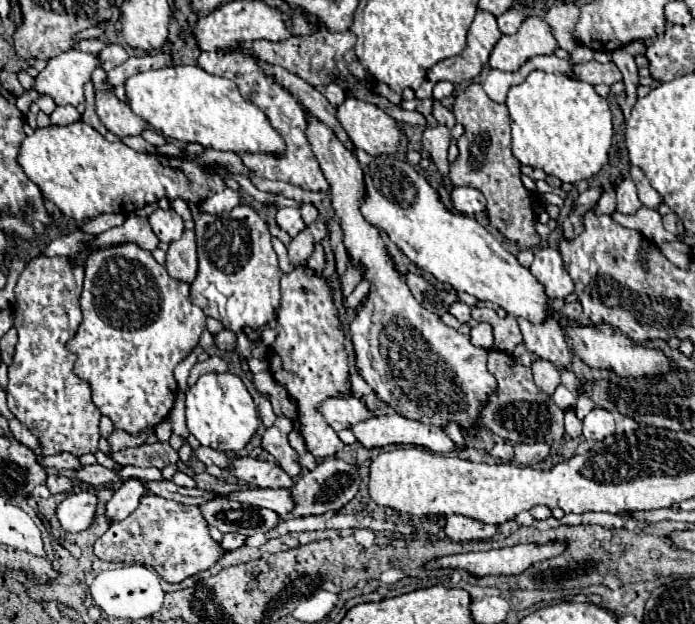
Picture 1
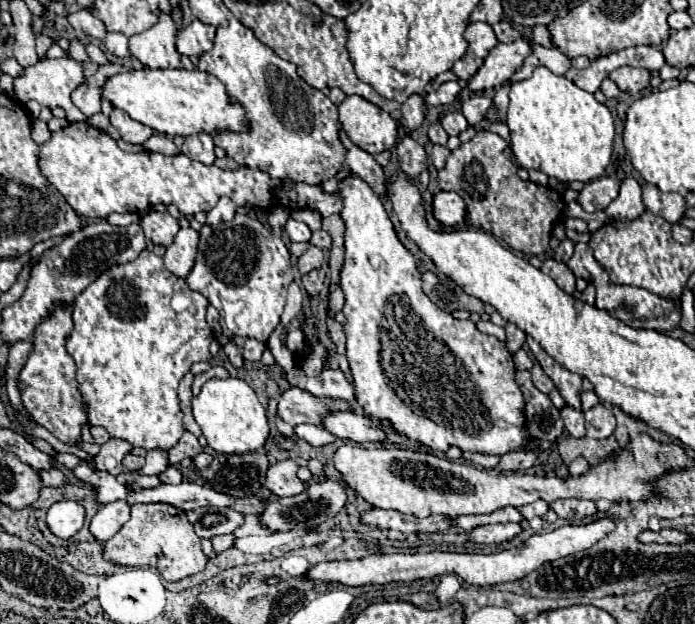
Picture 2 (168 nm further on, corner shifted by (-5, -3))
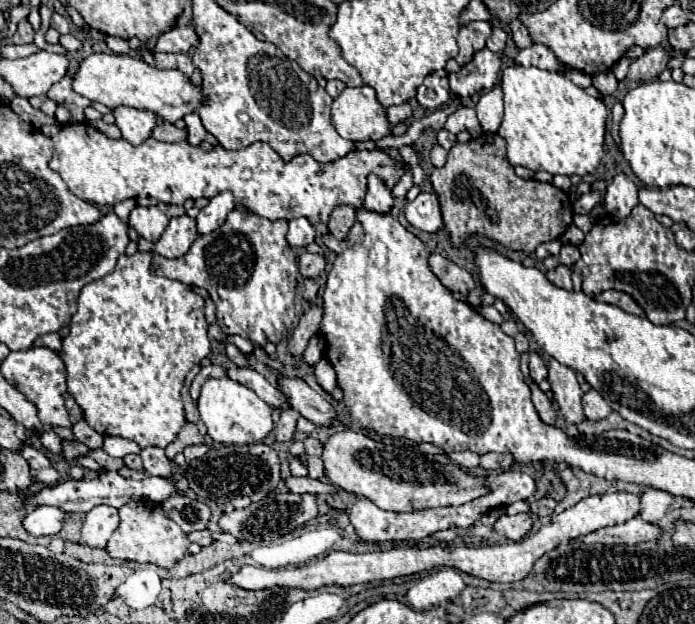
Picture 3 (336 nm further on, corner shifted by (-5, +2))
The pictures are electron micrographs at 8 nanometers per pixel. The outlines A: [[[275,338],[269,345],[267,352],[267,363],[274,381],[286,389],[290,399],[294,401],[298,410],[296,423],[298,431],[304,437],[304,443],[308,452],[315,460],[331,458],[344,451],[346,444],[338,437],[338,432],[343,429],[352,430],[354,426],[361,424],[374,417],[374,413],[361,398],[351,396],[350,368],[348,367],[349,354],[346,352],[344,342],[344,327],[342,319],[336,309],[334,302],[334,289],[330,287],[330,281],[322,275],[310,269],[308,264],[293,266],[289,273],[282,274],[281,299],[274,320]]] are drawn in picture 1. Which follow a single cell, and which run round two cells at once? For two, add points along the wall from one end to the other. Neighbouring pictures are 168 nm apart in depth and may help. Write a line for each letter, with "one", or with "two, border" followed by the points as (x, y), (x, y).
A: two, border (350, 396), (331, 396), (320, 405), (321, 414), (337, 432)

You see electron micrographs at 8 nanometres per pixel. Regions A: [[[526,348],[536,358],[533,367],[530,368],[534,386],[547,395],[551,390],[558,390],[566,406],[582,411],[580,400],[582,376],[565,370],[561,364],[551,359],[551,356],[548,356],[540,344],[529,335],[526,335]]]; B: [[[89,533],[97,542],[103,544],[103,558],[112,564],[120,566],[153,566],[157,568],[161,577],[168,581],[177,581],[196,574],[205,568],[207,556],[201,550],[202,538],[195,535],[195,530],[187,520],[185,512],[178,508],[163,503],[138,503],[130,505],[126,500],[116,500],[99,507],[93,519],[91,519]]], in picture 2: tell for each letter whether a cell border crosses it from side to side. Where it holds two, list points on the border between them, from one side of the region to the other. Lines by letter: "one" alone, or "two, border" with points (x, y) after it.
A: two, border (536, 362), (546, 375), (555, 388)
B: two, border (131, 505), (128, 519), (110, 538), (102, 543)

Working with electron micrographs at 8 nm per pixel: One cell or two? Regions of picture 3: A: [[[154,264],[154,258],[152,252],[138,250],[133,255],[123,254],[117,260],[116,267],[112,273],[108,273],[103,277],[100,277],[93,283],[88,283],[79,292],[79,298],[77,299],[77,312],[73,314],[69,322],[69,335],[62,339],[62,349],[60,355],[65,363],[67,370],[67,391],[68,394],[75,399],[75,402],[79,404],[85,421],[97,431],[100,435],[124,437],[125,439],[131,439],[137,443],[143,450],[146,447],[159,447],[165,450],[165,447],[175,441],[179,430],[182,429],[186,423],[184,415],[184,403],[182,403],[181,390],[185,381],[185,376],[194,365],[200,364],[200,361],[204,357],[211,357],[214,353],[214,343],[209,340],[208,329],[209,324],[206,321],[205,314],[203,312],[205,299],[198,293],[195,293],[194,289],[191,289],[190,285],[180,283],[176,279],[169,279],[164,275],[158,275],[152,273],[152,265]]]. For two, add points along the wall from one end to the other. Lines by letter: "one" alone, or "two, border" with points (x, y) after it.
A: one

